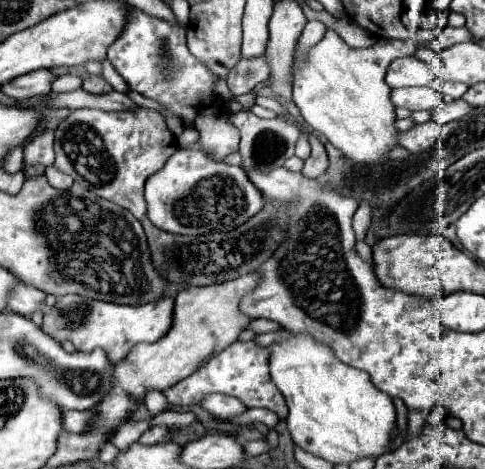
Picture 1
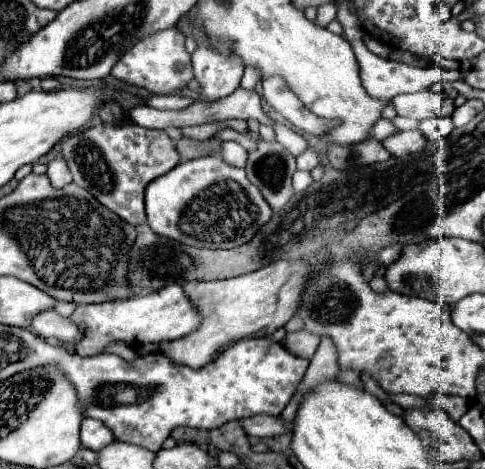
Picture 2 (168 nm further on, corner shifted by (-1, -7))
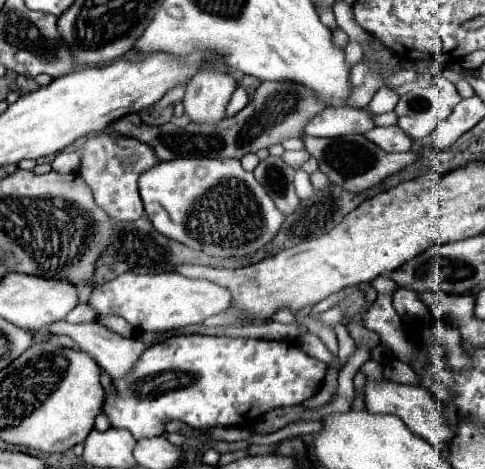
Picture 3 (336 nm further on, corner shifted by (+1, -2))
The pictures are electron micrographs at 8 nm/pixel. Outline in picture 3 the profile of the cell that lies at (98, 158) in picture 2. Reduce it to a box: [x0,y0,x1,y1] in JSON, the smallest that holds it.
[80,133,158,221]

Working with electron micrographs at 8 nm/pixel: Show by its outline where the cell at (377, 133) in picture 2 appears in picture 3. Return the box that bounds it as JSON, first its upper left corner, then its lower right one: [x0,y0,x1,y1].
[304,107,374,137]

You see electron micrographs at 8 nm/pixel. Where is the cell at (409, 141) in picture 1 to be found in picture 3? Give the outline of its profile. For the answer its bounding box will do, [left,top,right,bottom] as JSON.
[364,125,412,151]

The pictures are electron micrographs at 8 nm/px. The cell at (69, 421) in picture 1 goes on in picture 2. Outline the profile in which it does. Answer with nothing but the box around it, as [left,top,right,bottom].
[80,418,114,452]

